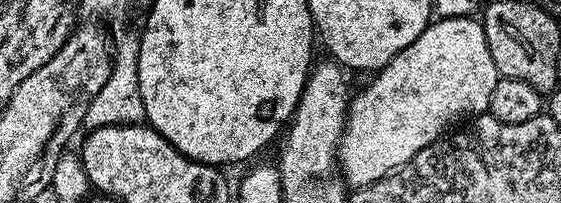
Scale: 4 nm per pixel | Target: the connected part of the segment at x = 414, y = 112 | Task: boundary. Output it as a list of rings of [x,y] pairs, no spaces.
[[[472,17],[433,20],[426,31],[422,31],[422,35],[406,47],[406,51],[394,55],[385,69],[379,70],[373,77],[376,78],[357,97],[355,94],[351,98],[348,121],[340,137],[338,168],[341,177],[352,187],[369,185],[387,173],[395,173],[406,162],[412,161],[422,147],[434,143],[460,123],[455,121],[487,114],[490,91],[494,91],[494,83],[498,80],[494,55],[490,55],[490,47],[486,43],[486,31],[483,24]]]

